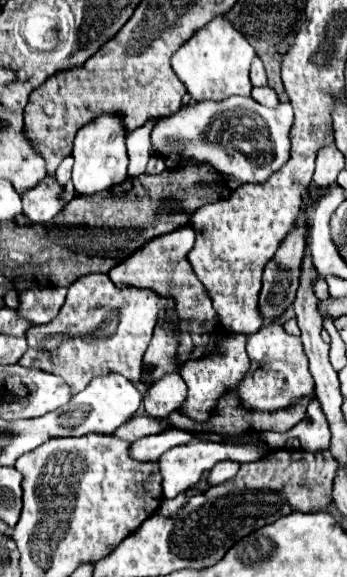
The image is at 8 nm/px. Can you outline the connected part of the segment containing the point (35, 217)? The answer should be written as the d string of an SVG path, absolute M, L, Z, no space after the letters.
M44 177L38 181L36 187L32 187L28 193L22 195L24 215L30 221L52 221L62 209L64 203L60 201L64 187L54 177Z

